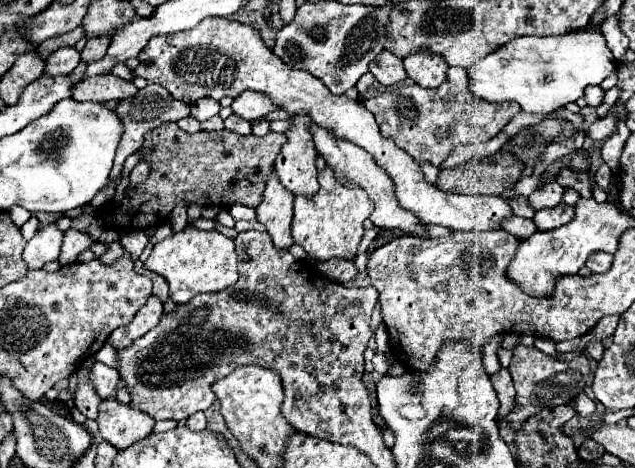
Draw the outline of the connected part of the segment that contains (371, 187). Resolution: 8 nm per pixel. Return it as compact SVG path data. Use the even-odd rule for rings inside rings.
M313 125L311 127L311 133L313 133L313 139L315 139L315 147L317 151L325 157L327 165L333 167L335 171L341 171L341 175L345 177L347 183L353 183L353 185L359 185L361 189L365 189L369 193L369 199L375 203L375 211L371 213L371 221L381 227L381 229L401 229L409 235L415 235L419 239L427 239L427 231L425 231L425 225L421 221L417 221L417 217L413 217L413 213L405 211L399 203L397 203L397 197L393 193L393 183L389 179L389 175L383 173L383 169L373 161L373 157L363 151L361 147L349 143L349 141L343 141L343 139L337 139L333 137L331 131L319 127L319 125Z

